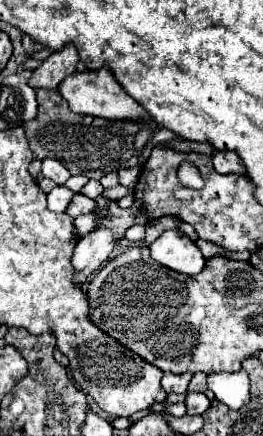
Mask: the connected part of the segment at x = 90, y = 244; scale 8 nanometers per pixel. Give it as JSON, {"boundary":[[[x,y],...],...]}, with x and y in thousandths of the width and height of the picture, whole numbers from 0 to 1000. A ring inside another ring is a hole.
{"boundary":[[[376,523],[338,532],[331,541],[300,546],[285,573],[278,573],[278,651],[323,651],[331,638],[422,587],[422,578],[445,569],[445,555],[430,550],[422,528]]]}

